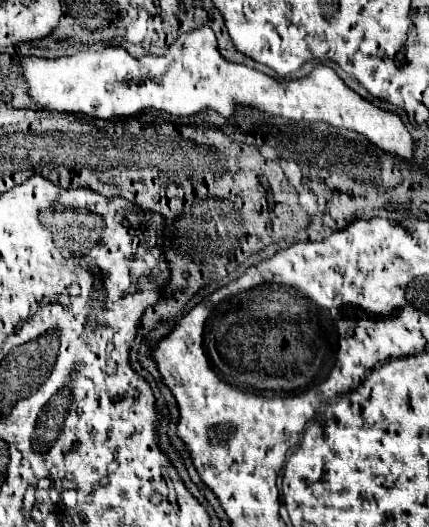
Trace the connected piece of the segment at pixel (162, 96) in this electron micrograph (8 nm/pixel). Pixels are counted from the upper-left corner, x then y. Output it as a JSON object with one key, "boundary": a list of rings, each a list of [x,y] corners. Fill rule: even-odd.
{"boundary":[[[206,25],[192,33],[180,35],[174,41],[174,45],[168,47],[168,53],[162,57],[144,55],[142,59],[134,59],[122,47],[108,47],[102,51],[82,51],[72,57],[60,57],[54,61],[28,57],[28,59],[22,59],[22,69],[24,69],[24,81],[28,83],[28,93],[42,109],[52,109],[52,111],[62,111],[62,113],[82,113],[96,119],[114,119],[114,117],[136,117],[144,109],[160,109],[174,115],[192,115],[208,107],[222,113],[224,117],[230,117],[236,107],[256,107],[260,111],[268,111],[292,121],[326,121],[334,127],[362,133],[366,139],[370,139],[384,151],[396,153],[400,157],[412,155],[412,139],[404,123],[400,121],[400,117],[396,113],[382,111],[370,101],[356,95],[352,89],[344,85],[344,81],[328,65],[314,67],[314,71],[306,79],[298,79],[298,81],[272,79],[250,67],[224,61],[216,49],[216,37],[212,29]]]}

